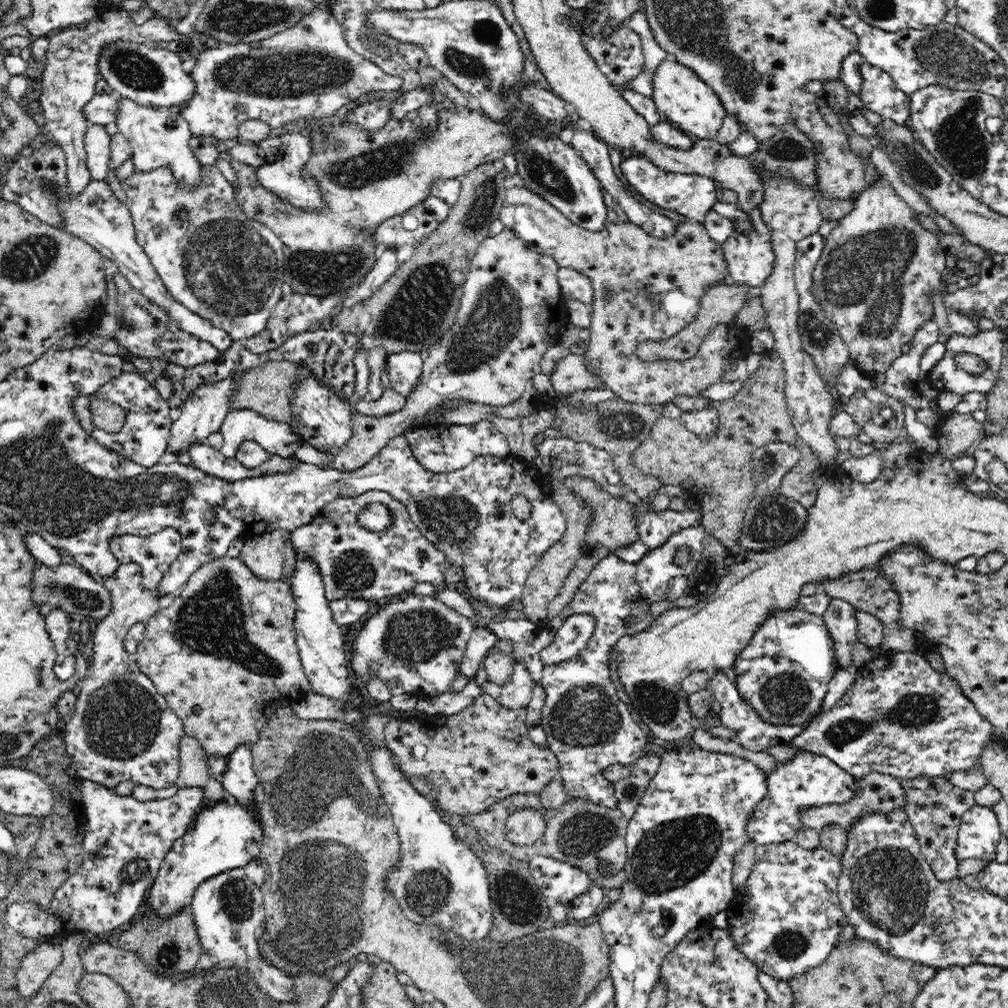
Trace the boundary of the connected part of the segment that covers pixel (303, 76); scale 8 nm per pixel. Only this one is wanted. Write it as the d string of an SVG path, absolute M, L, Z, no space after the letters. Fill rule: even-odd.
M324 11L312 12L312 14L304 16L304 19L300 19L295 27L287 28L286 31L276 33L264 40L256 41L255 43L224 44L224 48L212 48L211 50L201 52L197 56L195 66L193 66L191 71L195 81L195 96L186 106L180 108L181 115L189 124L189 129L193 136L199 138L211 136L217 138L218 141L236 139L239 136L238 126L244 120L262 120L262 122L269 124L274 131L278 132L278 126L282 126L282 124L290 124L290 122L296 122L300 118L318 120L318 118L332 116L338 108L346 106L350 100L356 100L356 98L360 98L364 94L371 94L374 90L399 90L403 82L402 77L398 74L388 73L382 66L376 64L375 61L356 53L356 50L352 49L351 45L347 43L343 28L336 22L334 14L329 15L328 12Z

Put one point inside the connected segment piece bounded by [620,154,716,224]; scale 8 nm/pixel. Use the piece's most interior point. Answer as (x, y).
(693, 196)

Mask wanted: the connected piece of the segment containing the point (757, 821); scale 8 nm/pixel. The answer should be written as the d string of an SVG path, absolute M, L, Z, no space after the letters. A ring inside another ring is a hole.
M800 752L794 760L788 760L782 765L777 765L776 770L766 775L764 799L756 806L756 809L748 816L748 824L745 828L745 836L753 846L792 842L798 832L804 828L802 816L811 809L832 806L847 805L852 803L859 795L859 778L840 768L836 762L826 756L820 756L814 752Z

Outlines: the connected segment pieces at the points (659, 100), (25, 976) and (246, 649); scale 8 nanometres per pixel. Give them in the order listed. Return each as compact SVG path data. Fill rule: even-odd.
M671 58L662 61L654 72L651 98L655 102L659 114L661 114L665 120L670 122L676 128L681 129L683 132L692 134L693 139L714 139L715 136L719 134L723 118L727 115L722 101L719 99L711 85L700 80L700 77L691 68L681 65L678 61Z
M47 942L38 944L34 951L29 952L20 963L15 976L17 994L26 999L34 996L62 960L62 945L50 945Z
M222 556L192 572L180 594L145 623L144 638L135 652L136 662L180 717L186 735L196 738L207 756L226 757L239 747L254 747L276 712L310 692L293 630L295 607L286 580L264 580L243 563L242 557ZM194 706L201 708L197 715Z

